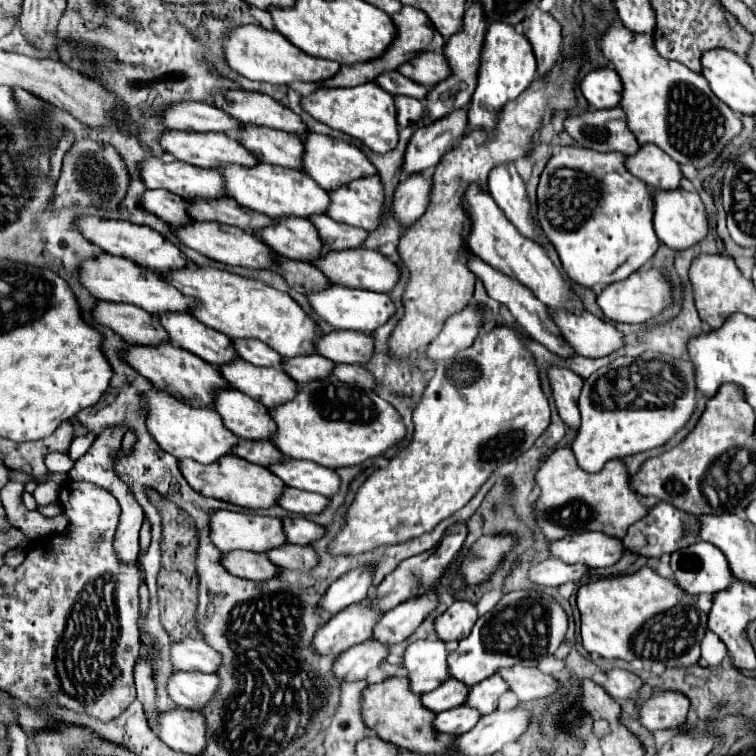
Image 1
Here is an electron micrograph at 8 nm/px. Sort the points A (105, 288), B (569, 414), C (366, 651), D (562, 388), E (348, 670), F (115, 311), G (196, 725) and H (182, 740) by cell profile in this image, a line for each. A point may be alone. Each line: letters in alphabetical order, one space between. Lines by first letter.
A
B D
C E
F
G H

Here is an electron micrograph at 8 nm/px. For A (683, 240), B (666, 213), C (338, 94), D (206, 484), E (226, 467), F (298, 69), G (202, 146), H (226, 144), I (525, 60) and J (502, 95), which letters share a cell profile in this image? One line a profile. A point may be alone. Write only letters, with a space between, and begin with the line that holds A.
A B
C
D E
F
G H
I J

